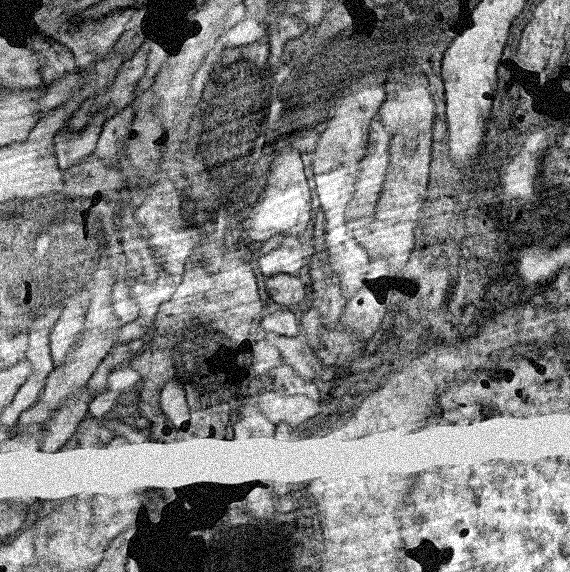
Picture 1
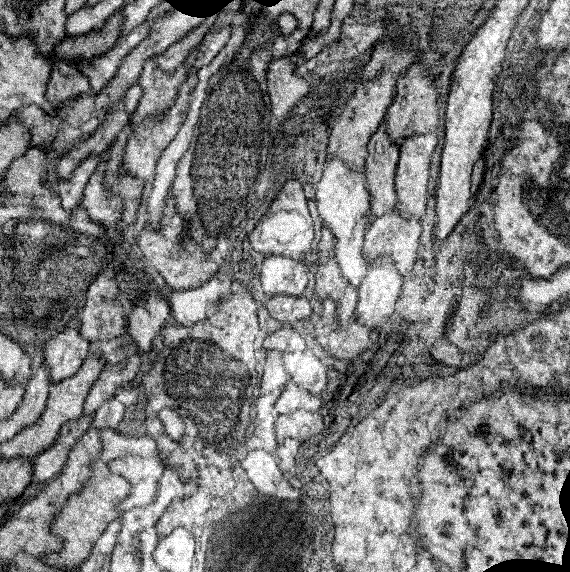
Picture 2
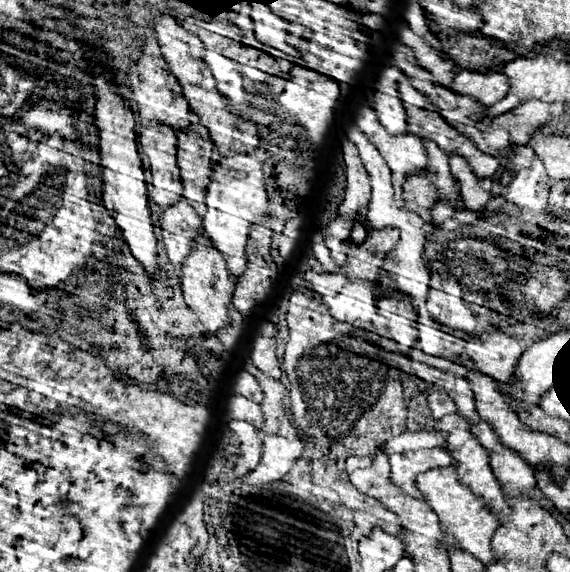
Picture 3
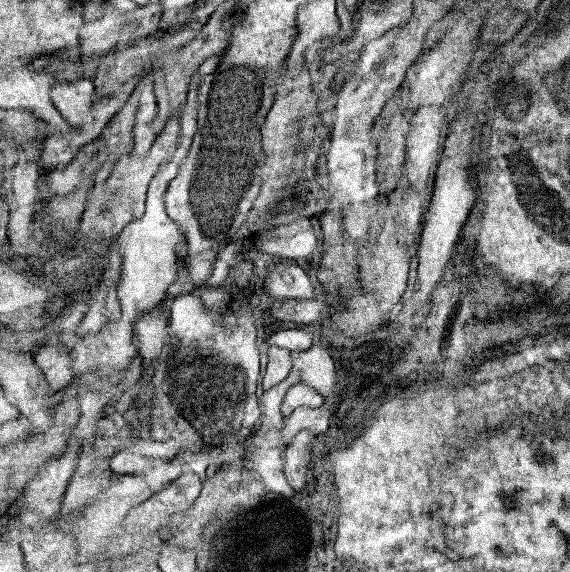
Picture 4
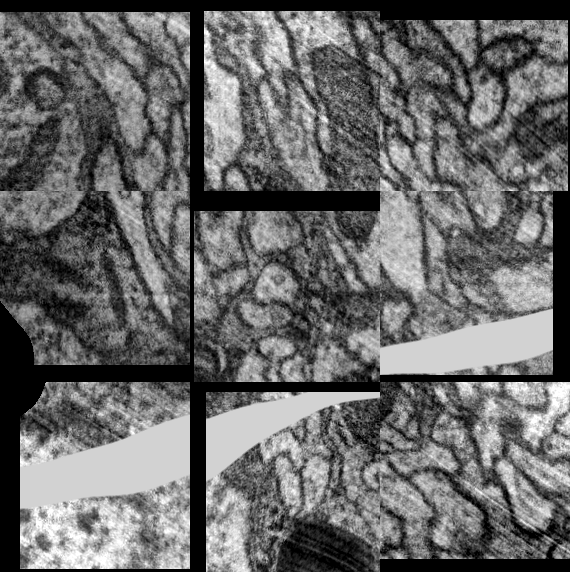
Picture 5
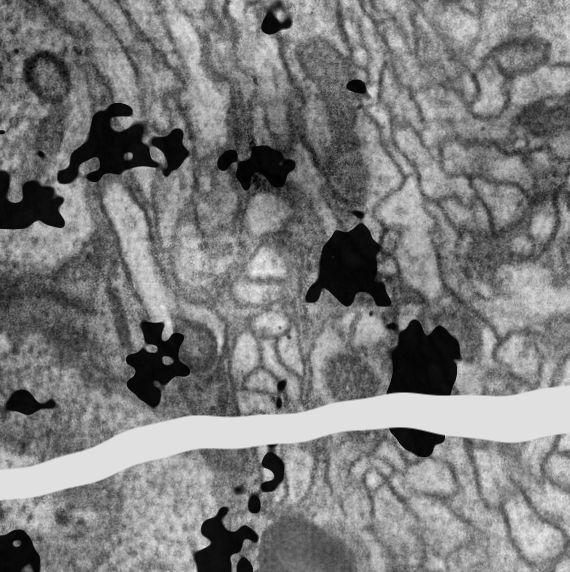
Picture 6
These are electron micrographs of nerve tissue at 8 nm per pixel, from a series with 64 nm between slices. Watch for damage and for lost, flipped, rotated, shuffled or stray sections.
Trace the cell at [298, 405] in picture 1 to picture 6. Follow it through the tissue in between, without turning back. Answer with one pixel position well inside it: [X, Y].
[248, 401]

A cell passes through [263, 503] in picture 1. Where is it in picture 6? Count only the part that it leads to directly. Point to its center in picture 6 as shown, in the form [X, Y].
[298, 462]

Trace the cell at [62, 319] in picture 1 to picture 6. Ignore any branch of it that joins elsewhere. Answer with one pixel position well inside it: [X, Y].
[519, 352]

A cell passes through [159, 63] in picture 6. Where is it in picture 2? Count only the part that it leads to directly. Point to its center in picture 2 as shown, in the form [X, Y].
[379, 171]

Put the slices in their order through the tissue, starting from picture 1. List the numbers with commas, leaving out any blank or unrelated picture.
1, 2, 3, 4, 5, 6

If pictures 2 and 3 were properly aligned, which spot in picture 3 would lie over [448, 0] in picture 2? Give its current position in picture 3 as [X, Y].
[132, 5]

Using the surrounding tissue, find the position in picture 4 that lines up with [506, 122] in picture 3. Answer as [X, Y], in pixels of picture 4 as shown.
[47, 129]

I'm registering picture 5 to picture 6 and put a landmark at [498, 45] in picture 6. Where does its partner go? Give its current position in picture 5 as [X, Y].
[490, 43]

